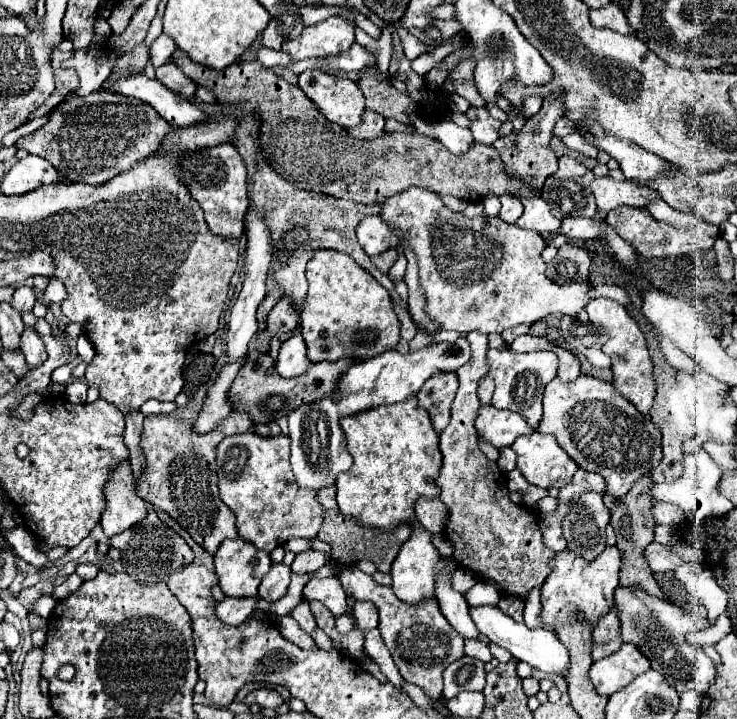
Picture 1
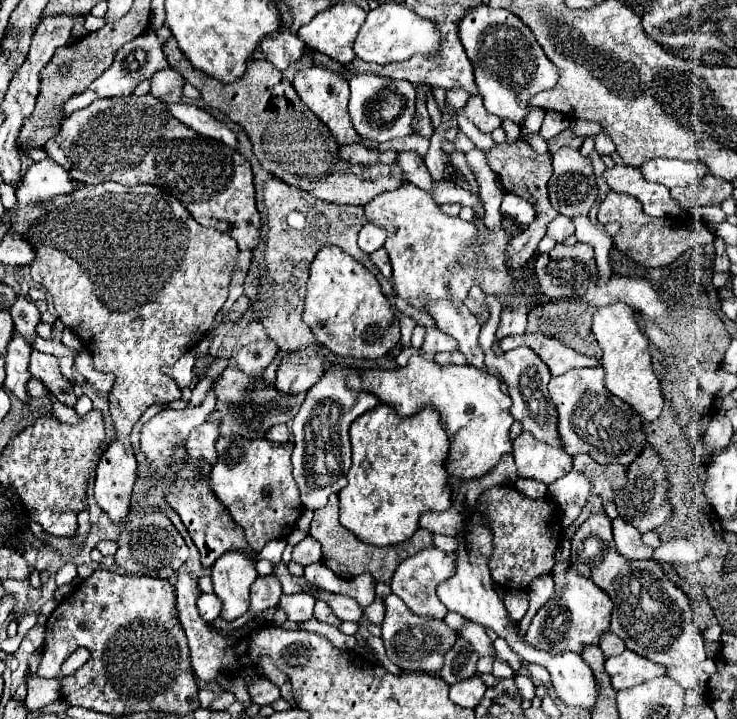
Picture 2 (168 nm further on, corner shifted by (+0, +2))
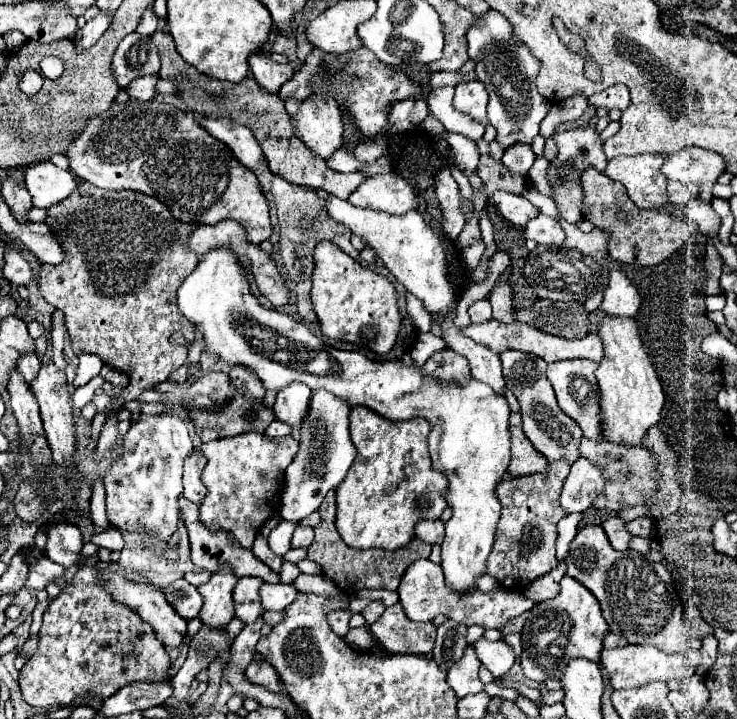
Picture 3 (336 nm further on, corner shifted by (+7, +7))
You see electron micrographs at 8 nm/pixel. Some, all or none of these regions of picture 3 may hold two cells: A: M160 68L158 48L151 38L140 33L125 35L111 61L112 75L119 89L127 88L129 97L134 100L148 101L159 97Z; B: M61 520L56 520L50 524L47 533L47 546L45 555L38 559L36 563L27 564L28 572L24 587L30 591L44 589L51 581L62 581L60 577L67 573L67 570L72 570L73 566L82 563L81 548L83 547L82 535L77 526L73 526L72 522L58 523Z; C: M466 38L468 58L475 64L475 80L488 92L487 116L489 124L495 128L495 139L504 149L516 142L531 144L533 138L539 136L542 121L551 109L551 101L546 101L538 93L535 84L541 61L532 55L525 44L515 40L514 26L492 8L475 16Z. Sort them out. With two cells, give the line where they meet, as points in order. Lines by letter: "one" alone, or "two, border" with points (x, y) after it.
A: two, border (157, 74), (137, 76), (127, 88)
B: two, border (46, 555), (56, 562), (67, 569)
C: one

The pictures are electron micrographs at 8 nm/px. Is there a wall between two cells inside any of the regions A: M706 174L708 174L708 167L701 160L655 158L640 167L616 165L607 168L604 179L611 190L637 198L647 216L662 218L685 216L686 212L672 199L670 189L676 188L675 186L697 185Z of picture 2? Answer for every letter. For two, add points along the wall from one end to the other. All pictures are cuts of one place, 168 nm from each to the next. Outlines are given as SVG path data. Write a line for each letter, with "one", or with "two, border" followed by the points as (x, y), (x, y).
A: two, border (640, 167), (640, 171), (647, 180), (662, 183), (670, 188)

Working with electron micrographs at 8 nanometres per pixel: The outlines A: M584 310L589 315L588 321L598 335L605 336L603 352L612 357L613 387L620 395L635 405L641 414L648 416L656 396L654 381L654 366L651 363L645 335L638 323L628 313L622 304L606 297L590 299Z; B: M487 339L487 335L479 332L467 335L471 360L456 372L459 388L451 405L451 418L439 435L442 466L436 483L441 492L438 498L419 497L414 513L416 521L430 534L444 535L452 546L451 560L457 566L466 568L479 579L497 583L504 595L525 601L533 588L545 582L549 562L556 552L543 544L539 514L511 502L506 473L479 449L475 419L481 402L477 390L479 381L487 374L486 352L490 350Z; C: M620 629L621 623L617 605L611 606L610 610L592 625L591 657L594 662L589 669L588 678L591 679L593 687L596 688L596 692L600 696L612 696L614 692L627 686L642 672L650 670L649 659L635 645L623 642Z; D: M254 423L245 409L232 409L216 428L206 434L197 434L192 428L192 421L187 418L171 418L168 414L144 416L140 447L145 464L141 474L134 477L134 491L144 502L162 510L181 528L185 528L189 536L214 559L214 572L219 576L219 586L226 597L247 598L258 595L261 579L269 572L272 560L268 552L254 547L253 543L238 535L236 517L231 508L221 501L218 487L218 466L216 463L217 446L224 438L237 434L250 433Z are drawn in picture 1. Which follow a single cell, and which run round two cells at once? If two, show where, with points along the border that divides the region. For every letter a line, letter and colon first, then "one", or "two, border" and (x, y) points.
A: one
B: two, border (438, 498), (447, 510), (443, 533)
C: two, border (624, 643), (608, 655), (594, 661)
D: two, border (238, 535), (226, 538), (218, 546), (214, 555)

